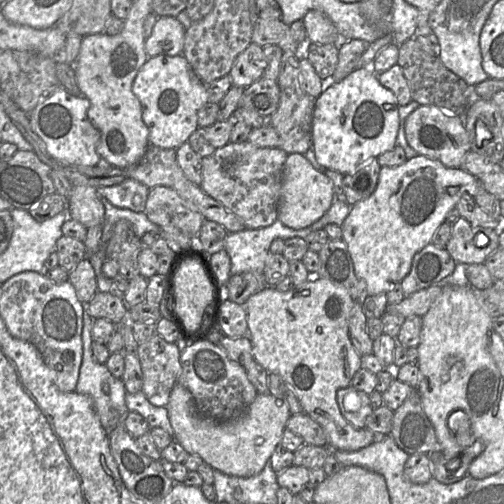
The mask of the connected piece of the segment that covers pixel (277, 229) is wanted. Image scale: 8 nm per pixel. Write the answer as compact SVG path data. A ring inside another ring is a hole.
M278 219L270 226L259 229L243 229L229 233L225 240L225 251L231 260L231 276L245 272L264 273L268 251L272 242L281 238L305 239L312 233L313 224L303 229L292 229Z

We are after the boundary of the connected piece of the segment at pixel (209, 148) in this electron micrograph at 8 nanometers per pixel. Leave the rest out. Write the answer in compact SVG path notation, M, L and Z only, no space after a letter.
M232 120L216 121L211 126L198 128L189 136L187 142L203 158L230 142L232 128Z

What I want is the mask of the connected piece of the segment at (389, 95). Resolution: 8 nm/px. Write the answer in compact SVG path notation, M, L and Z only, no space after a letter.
M365 68L356 69L341 81L328 86L315 98L313 111L311 148L317 162L329 170L349 175L355 173L370 159L392 150L397 145L398 107L393 92L383 87L378 81L377 75L370 73Z

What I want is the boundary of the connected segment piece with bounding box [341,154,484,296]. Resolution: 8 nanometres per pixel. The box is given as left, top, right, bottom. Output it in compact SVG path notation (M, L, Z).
M423 155L408 159L404 164L381 167L378 184L366 199L351 206L343 224L342 239L347 244L355 274L364 283L367 295L387 293L408 275L414 255L431 243L439 226L455 208L463 194L473 197L484 190L479 180L462 168L447 168L440 161Z

